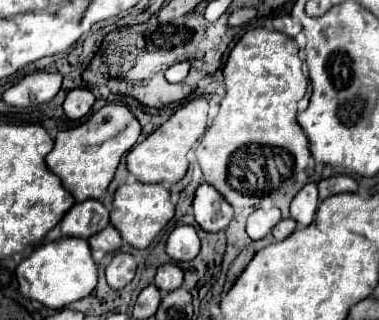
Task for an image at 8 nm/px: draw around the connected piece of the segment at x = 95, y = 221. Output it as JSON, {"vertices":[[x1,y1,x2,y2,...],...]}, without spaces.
{"vertices":[[88,199,82,203,74,203,72,209,60,221,60,229,64,237,92,237,108,225,108,209,102,201]]}

